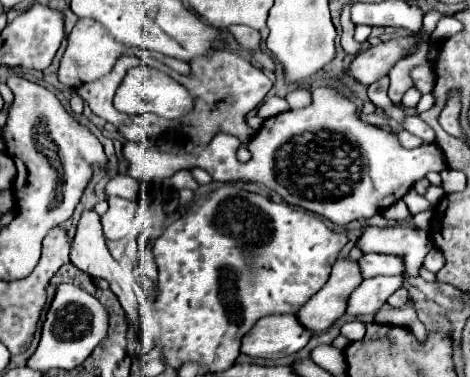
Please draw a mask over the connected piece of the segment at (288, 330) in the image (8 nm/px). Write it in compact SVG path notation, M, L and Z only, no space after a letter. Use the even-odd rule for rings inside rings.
M272 315L262 317L256 325L242 337L240 353L260 359L282 359L300 351L312 333L304 329L296 315Z

